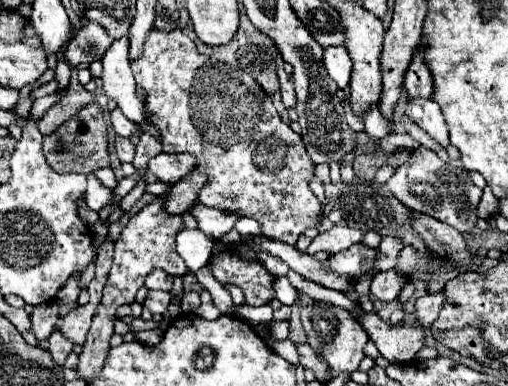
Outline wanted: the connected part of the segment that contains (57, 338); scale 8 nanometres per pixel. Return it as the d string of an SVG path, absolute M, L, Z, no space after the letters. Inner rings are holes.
M54 331L54 333L48 337L46 345L48 345L48 353L52 355L54 365L64 365L66 357L72 353L72 345L74 345L74 343L70 343L66 337L62 337L60 331Z

